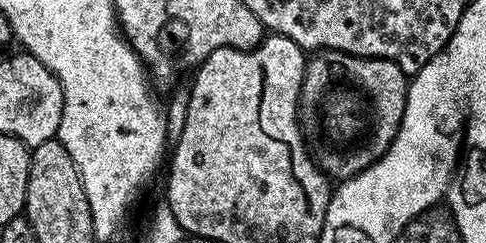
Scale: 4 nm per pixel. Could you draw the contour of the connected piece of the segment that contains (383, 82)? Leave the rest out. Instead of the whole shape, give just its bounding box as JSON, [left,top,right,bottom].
[298,51,409,181]

